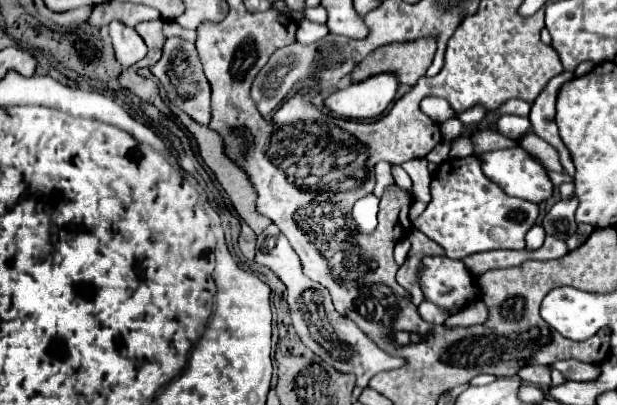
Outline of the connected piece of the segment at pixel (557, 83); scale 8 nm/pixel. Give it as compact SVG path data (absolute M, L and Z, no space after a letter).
M563 71L561 75L557 75L555 79L551 79L551 83L547 83L547 87L539 93L539 97L533 101L531 105L531 113L529 113L529 119L531 119L531 131L535 135L539 135L541 139L545 139L547 143L551 143L557 151L559 151L559 157L561 157L561 165L563 169L573 175L575 173L575 167L573 167L573 161L571 161L571 153L569 149L565 147L565 143L561 141L559 137L559 131L557 131L557 123L555 123L555 99L557 99L557 93L561 89L561 85L565 81L571 81L575 77L575 73L569 73L569 71Z

